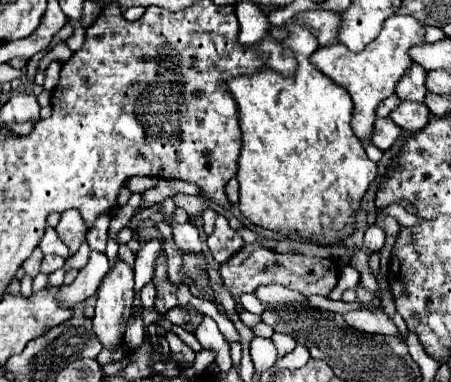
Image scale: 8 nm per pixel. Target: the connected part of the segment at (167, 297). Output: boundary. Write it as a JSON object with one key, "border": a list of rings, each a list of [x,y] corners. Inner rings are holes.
{"border":[[[160,251],[158,259],[156,259],[156,267],[154,267],[154,277],[152,283],[156,285],[156,301],[154,301],[154,309],[164,315],[170,309],[178,307],[178,299],[176,299],[176,289],[178,285],[174,285],[168,279],[168,271],[166,271],[166,253]]]}

